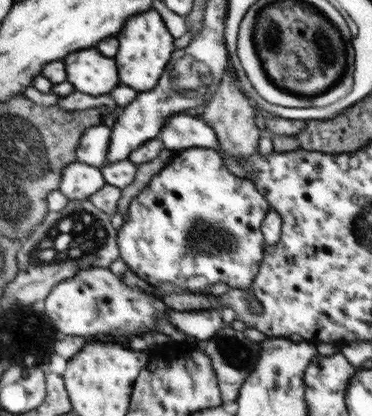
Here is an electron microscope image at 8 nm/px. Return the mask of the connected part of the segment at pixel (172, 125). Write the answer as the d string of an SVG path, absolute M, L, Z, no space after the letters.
M184 112L166 120L158 139L172 151L188 148L217 149L216 132L196 112Z

